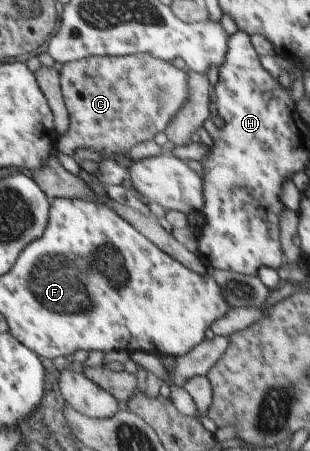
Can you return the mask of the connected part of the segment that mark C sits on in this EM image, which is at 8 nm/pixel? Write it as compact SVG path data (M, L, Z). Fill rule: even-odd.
M150 54L126 56L90 56L71 63L65 63L61 76L61 92L70 116L70 128L56 146L60 152L74 156L76 148L96 150L104 159L129 156L130 148L140 142L152 140L158 132L165 132L188 99L188 73Z

